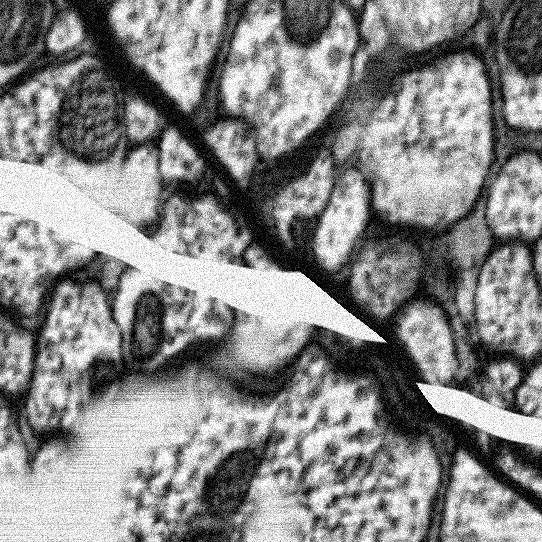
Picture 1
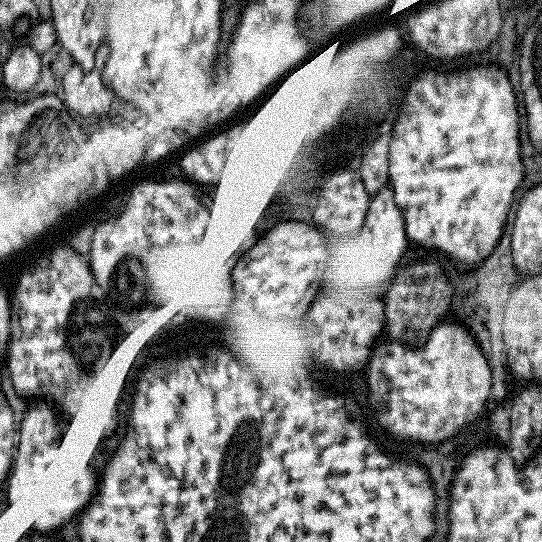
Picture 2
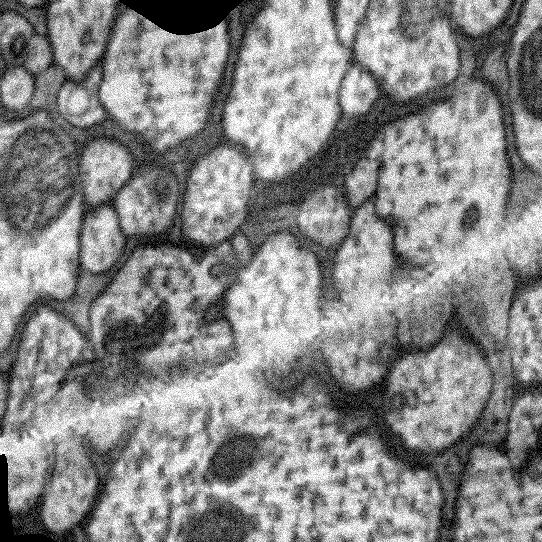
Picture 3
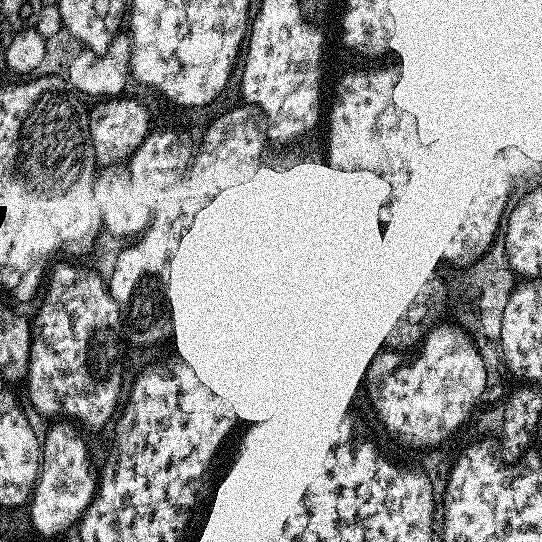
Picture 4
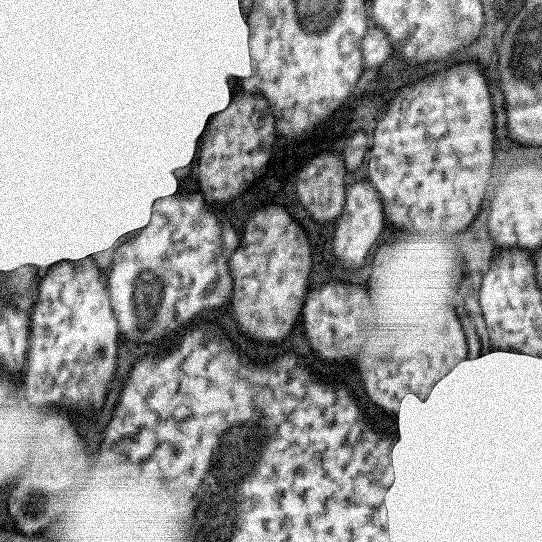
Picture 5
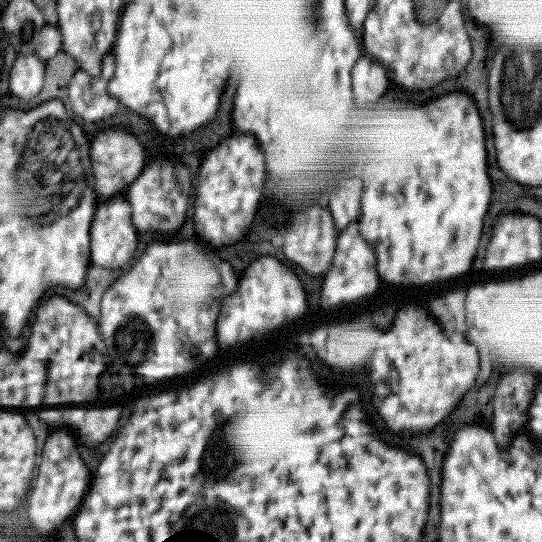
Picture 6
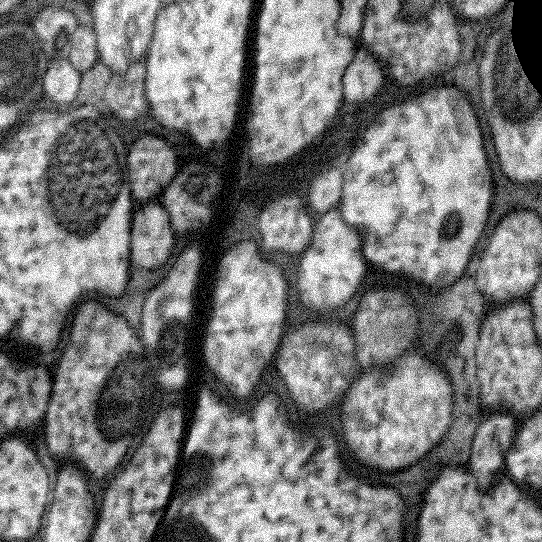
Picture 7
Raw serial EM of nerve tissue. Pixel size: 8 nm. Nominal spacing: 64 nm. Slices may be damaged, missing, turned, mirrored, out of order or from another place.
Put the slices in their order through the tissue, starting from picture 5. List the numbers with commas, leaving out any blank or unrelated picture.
5, 1, 4, 2, 6, 3, 7

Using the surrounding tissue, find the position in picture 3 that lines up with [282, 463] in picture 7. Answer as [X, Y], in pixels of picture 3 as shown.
[320, 450]

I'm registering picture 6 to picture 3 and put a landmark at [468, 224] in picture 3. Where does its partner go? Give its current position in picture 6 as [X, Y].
[451, 251]

